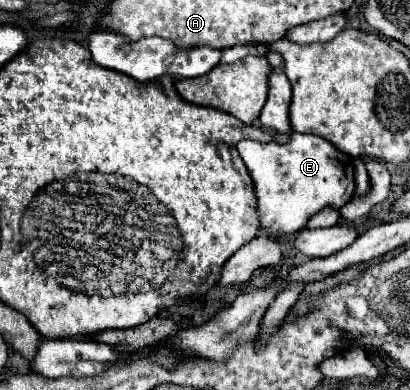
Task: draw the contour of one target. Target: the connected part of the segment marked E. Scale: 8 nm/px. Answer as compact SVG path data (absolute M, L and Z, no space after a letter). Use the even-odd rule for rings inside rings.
M290 133L290 141L284 145L244 139L238 143L238 153L254 181L260 227L270 233L270 237L296 233L304 229L308 219L318 211L326 207L340 209L354 195L352 157L318 135Z

